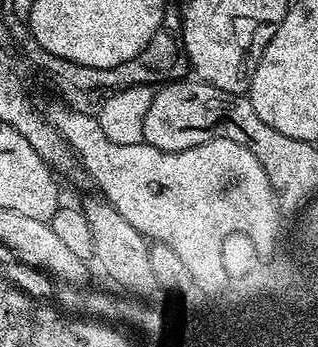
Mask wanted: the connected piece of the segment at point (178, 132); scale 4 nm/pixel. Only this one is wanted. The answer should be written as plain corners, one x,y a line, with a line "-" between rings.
197,78
175,80
157,89
152,106
142,127
142,140
165,152
179,152
195,148
214,140
214,134
232,136
232,124
216,124
216,106
234,106
234,100
226,98
226,92
211,84
203,84

